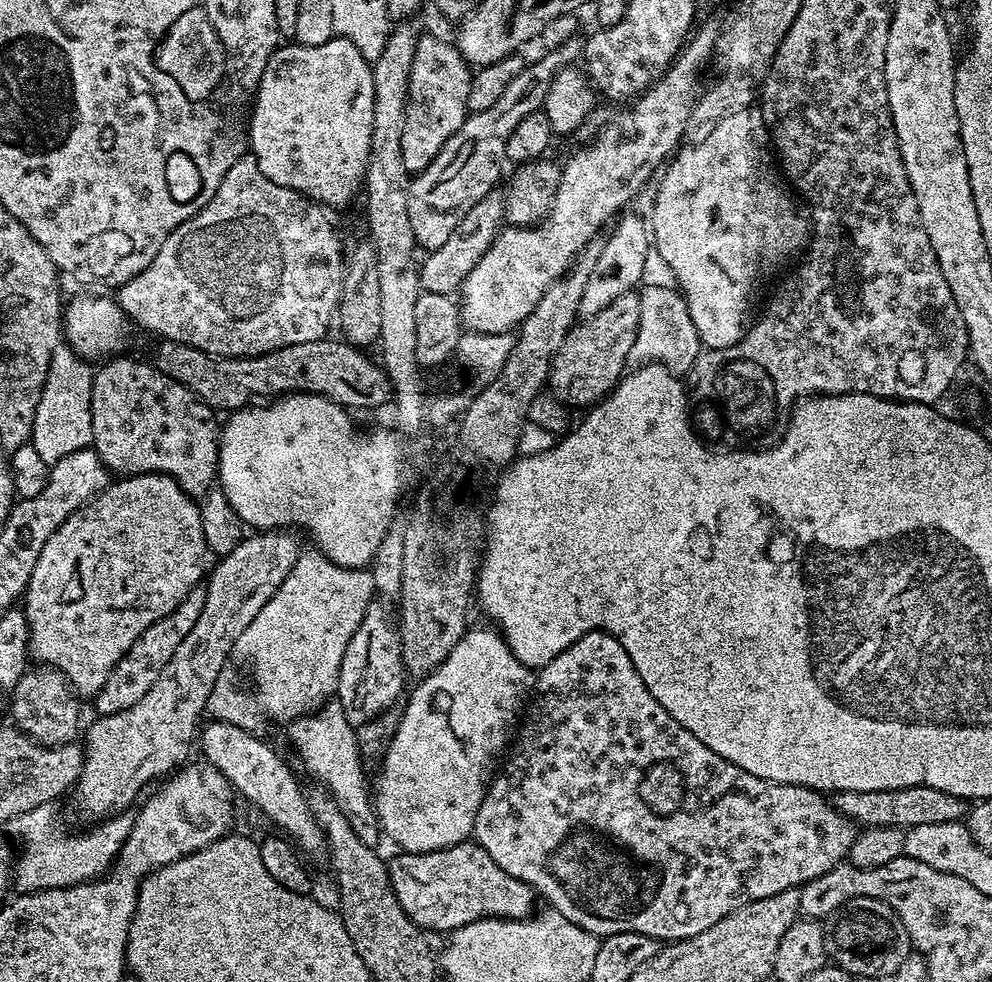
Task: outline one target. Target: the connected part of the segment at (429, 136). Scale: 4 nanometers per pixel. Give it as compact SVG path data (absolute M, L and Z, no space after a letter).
M421 35L416 42L414 62L410 62L410 84L408 86L408 101L406 102L406 122L402 126L402 162L406 162L406 170L415 174L426 170L430 162L446 146L446 142L462 126L465 116L469 115L468 98L473 69L467 59L456 49L451 39L439 40L436 36Z

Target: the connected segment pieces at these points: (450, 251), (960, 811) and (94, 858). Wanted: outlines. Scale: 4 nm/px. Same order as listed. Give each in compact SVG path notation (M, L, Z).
M494 190L486 194L482 202L477 202L471 208L470 214L466 214L466 218L458 222L454 234L450 234L450 238L446 238L442 246L429 251L425 255L428 257L422 262L419 261L421 289L430 294L446 294L447 296L459 293L462 282L466 280L466 274L470 274L470 270L474 270L474 266L478 264L478 258L486 254L490 242L494 242L504 223L504 192Z
M906 786L894 790L846 790L837 792L831 797L830 803L837 808L846 818L850 818L853 824L866 828L886 827L907 830L914 826L934 826L934 822L960 822L968 815L969 801L960 796L946 794L946 790L934 790L934 786Z
M43 804L38 806L38 810L30 810L9 820L6 825L9 837L17 836L24 840L20 848L18 844L18 855L14 860L14 888L17 893L65 888L103 876L119 856L128 830L132 827L131 815L113 814L93 823L89 832L67 832L54 809L52 804Z

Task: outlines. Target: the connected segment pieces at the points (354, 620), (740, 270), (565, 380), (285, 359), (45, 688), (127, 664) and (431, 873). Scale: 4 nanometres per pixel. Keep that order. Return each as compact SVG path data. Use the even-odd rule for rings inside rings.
M301 551L290 574L286 574L286 582L282 582L270 602L266 602L262 610L258 610L254 622L250 622L250 626L246 626L246 630L238 634L232 647L231 663L248 664L252 688L240 685L240 676L235 672L235 667L223 668L218 674L218 682L214 682L214 690L210 690L207 715L212 720L221 720L256 734L261 731L259 728L263 724L268 724L271 720L287 725L305 715L313 706L327 701L338 686L342 654L346 654L346 646L350 646L354 630L362 626L362 618L376 595L374 578L368 568L343 568L320 552Z
M755 107L738 110L734 114L719 120L709 132L704 133L703 136L692 142L688 149L685 147L683 150L677 151L667 161L666 167L663 169L663 172L665 171L664 177L662 177L662 172L662 175L659 177L659 180L661 179L660 185L656 188L657 196L656 201L652 204L652 220L650 216L650 236L654 241L654 247L658 250L658 254L662 254L662 258L668 263L670 270L674 270L674 278L677 285L682 289L682 295L685 302L688 303L688 309L692 312L694 330L698 332L701 345L707 346L709 349L728 348L734 346L742 339L744 333L748 331L753 323L754 314L752 316L751 312L754 311L753 313L755 313L757 311L756 299L759 298L760 291L767 286L768 280L774 279L776 275L779 277L785 271L783 268L792 259L795 261L807 249L810 243L809 237L807 235L804 237L805 209L803 207L800 209L796 205L797 197L790 191L785 177L778 171L777 165L774 163L773 153L771 151L768 151L769 153L764 152L764 144L766 148L764 115Z
M630 291L614 298L614 302L610 302L606 310L598 310L596 316L585 316L573 324L548 371L547 387L552 395L572 410L584 410L603 400L620 383L629 367L628 355L636 341L639 321L640 298L635 291Z
M161 339L156 348L154 366L162 374L186 386L203 404L213 410L225 408L231 414L238 408L247 408L259 396L275 398L289 392L313 392L337 400L349 410L376 408L389 403L392 385L383 367L375 359L368 360L367 351L343 339L298 342L294 346L267 352L265 356L207 356L194 346L176 344Z
M29 667L10 690L10 696L12 696L11 723L21 732L25 732L31 740L41 744L43 748L57 748L63 744L71 744L81 735L81 701L72 691L72 685L68 683L68 679L55 668Z
M198 586L194 590L190 590L188 597L174 610L170 610L170 614L166 614L166 618L158 618L158 622L154 622L154 626L150 626L136 639L134 646L130 646L130 650L116 663L114 670L110 670L110 678L106 678L106 686L102 686L102 690L98 690L98 694L94 698L97 708L95 711L99 715L118 714L122 710L130 710L130 706L134 706L134 702L142 702L146 690L150 690L150 686L154 686L154 682L158 682L162 670L166 670L166 662L170 662L174 650L178 650L178 646L184 641L186 634L190 634L194 622L198 622L198 614L202 614L203 605L204 589Z
M465 842L433 852L400 850L395 854L397 856L393 860L387 861L390 886L398 898L398 906L402 906L402 910L422 930L451 934L457 928L472 924L476 920L523 920L533 915L532 903L538 900L537 893L526 882L506 874L506 870L502 870L502 866L498 866L498 862L494 862L494 858L490 858L490 854L486 854L486 850L482 850L478 843Z

